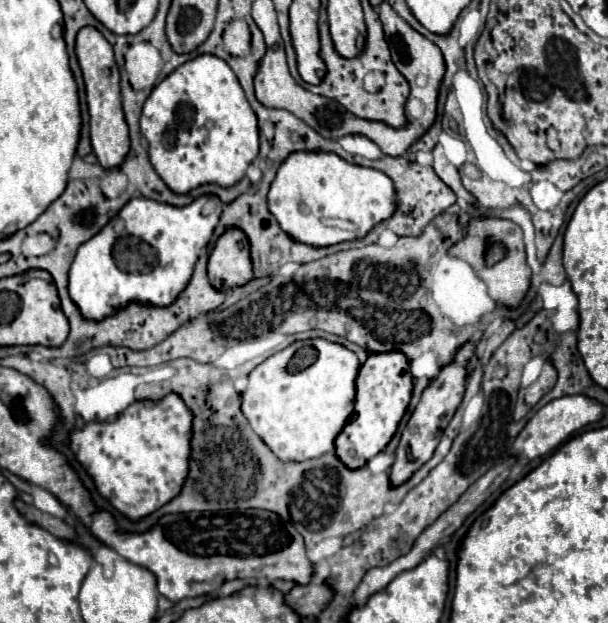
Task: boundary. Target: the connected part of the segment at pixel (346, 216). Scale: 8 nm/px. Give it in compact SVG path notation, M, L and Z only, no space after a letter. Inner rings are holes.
M292 152L280 164L268 192L268 210L294 240L330 246L366 236L372 226L392 216L392 180L376 168L342 160L334 152Z

